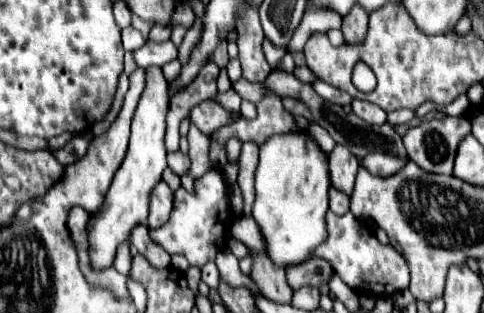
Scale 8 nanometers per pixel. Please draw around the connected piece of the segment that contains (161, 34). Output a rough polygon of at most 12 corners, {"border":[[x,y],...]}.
{"border":[[154,25],[148,39],[154,43],[162,43],[170,39],[170,29],[162,29]]}

